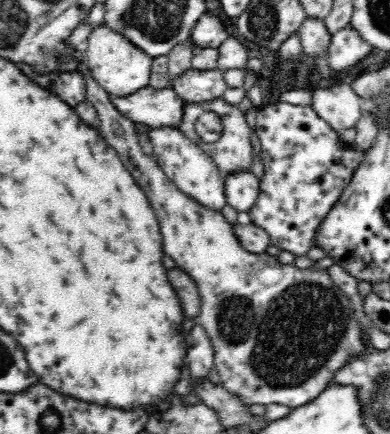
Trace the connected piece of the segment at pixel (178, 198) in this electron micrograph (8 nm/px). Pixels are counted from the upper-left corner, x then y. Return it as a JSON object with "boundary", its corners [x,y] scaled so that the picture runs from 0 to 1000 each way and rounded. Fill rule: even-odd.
{"boundary":[[[187,124],[187,134],[205,143],[200,161],[218,175],[221,182],[223,228],[251,258],[251,274],[256,276],[251,302],[256,313],[279,339],[297,346],[305,355],[308,369],[315,373],[315,380],[323,382],[323,392],[328,392],[338,408],[349,410],[349,424],[369,438],[369,447],[374,447],[374,456],[379,456],[379,465],[385,465],[385,475],[390,475],[390,484],[395,484],[395,493],[400,493],[400,502],[405,502],[405,516],[410,516],[410,539],[415,539],[415,571],[421,571],[421,581],[426,581],[436,594],[446,594],[444,601],[451,604],[451,618],[467,620],[472,627],[482,629],[487,641],[508,661],[508,673],[513,675],[513,724],[503,733],[503,740],[521,751],[521,758],[531,765],[533,779],[544,790],[544,802],[549,804],[549,825],[544,832],[549,832],[549,846],[554,848],[554,857],[559,857],[559,885],[569,887],[569,894],[595,908],[595,912],[610,915],[615,926],[628,933],[721,931],[751,942],[762,935],[774,935],[777,931],[795,926],[803,917],[810,917],[810,912],[815,912],[821,903],[828,903],[836,889],[841,889],[841,880],[851,876],[851,862],[856,862],[872,843],[882,843],[887,825],[892,825],[903,811],[923,811],[923,806],[928,806],[923,749],[913,733],[903,733],[908,710],[897,705],[892,682],[887,682],[887,677],[877,673],[867,659],[856,657],[856,650],[846,645],[833,622],[769,622],[746,608],[713,606],[705,590],[687,590],[687,585],[679,583],[641,583],[633,581],[623,567],[615,567],[615,560],[610,558],[610,551],[605,551],[605,541],[595,530],[595,518],[574,505],[567,486],[526,477],[508,463],[500,463],[492,454],[485,454],[474,442],[467,442],[467,438],[462,438],[426,406],[426,399],[405,382],[405,376],[395,369],[392,359],[377,357],[369,348],[364,348],[364,339],[359,339],[359,332],[354,329],[354,313],[359,311],[354,283],[333,279],[326,270],[318,270],[308,258],[303,258],[287,237],[287,228],[282,228],[282,219],[236,180],[236,173],[226,166],[226,150],[221,150],[221,143],[210,136],[210,124]],[[287,281],[308,281],[313,295],[318,295],[318,318],[305,318],[297,309],[292,309],[292,300],[287,300]]]}

